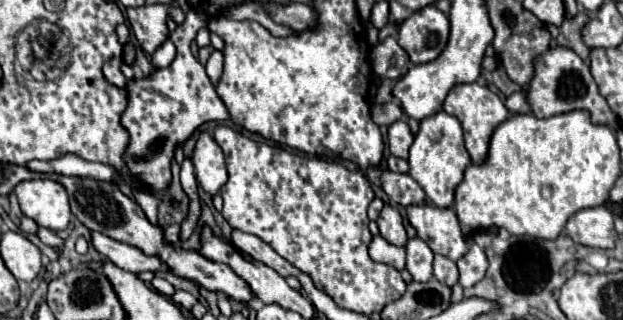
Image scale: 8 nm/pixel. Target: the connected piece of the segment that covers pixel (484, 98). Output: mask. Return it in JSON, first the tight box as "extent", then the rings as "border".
{"extent":[444,82,512,164],"border":[[[472,82],[472,84],[458,84],[450,90],[450,94],[444,100],[444,112],[456,116],[462,122],[464,128],[464,138],[466,138],[466,148],[472,156],[474,164],[482,164],[488,156],[488,146],[490,146],[490,138],[492,132],[496,130],[498,124],[502,124],[506,118],[512,116],[512,112],[504,106],[504,102],[500,100],[498,94],[490,92],[484,84],[480,82]]]}

